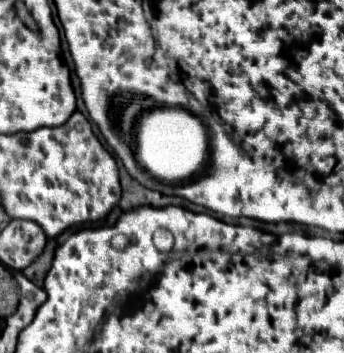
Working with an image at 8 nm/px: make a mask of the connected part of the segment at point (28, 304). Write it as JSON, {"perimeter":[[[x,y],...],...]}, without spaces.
{"perimeter":[[[16,272],[20,290],[22,290],[22,298],[20,298],[20,306],[22,306],[22,316],[28,314],[30,322],[34,320],[34,314],[38,312],[38,306],[42,306],[42,302],[46,302],[46,292],[42,288],[38,288],[34,282],[30,282],[22,272]]]}

